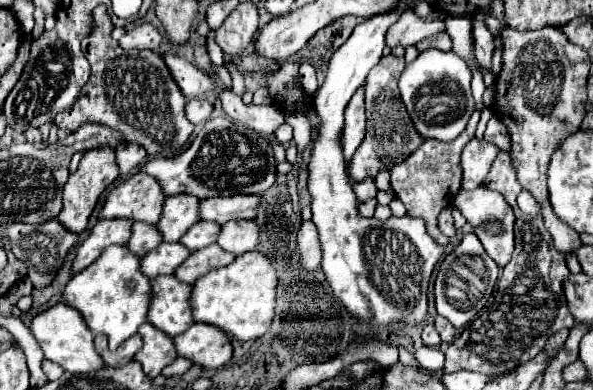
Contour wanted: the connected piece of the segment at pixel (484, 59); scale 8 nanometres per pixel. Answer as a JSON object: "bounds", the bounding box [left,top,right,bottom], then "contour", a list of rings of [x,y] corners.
{"bounds":[471,21,493,67],"contour":[[[471,21],[471,37],[475,47],[475,59],[483,67],[491,67],[491,55],[493,55],[493,35],[489,33],[487,25],[483,21]]]}

